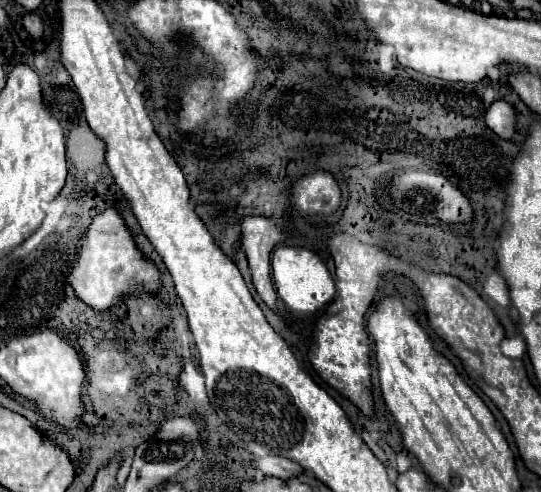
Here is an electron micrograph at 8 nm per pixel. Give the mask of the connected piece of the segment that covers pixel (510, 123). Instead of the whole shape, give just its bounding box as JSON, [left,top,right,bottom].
[486,100,514,140]

